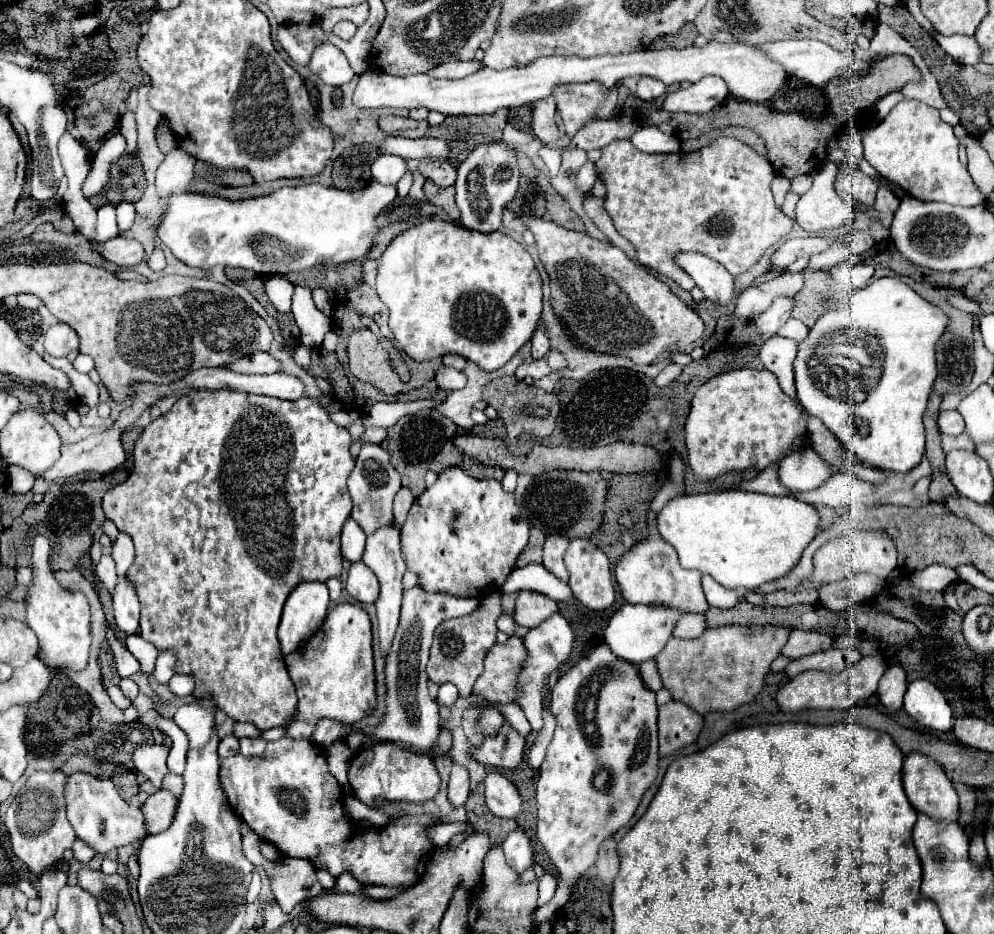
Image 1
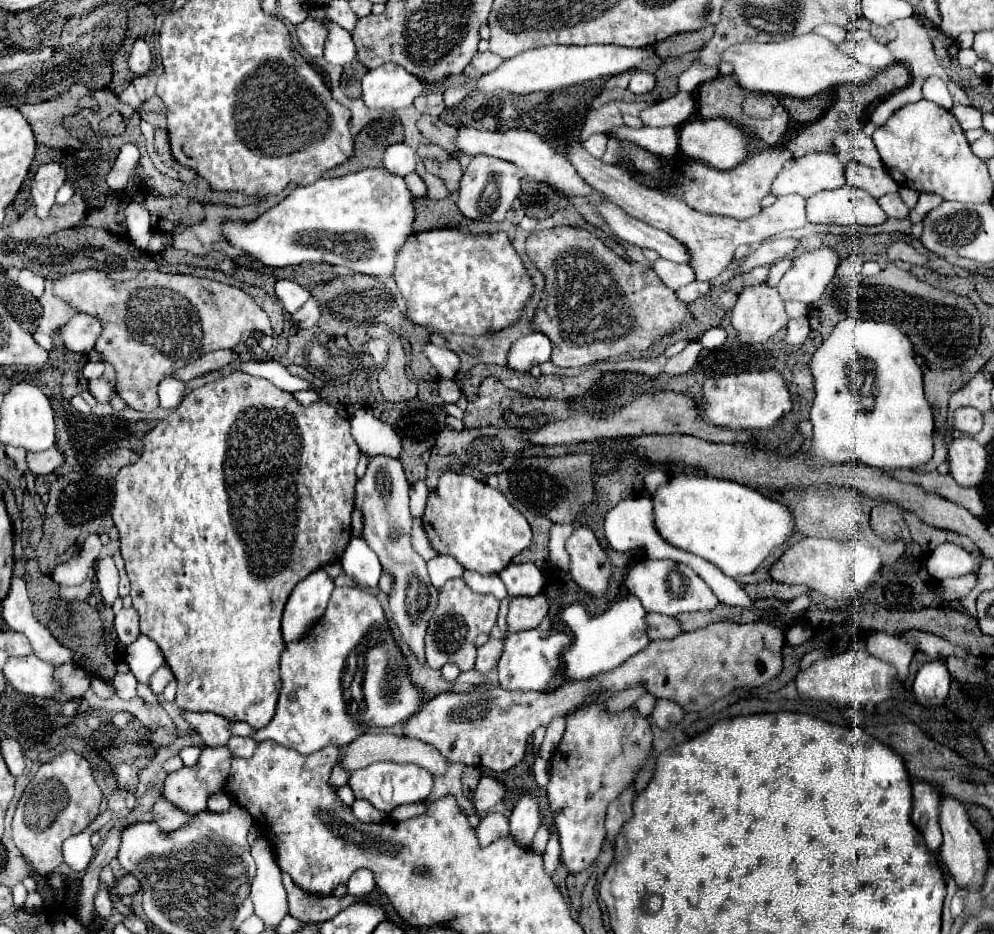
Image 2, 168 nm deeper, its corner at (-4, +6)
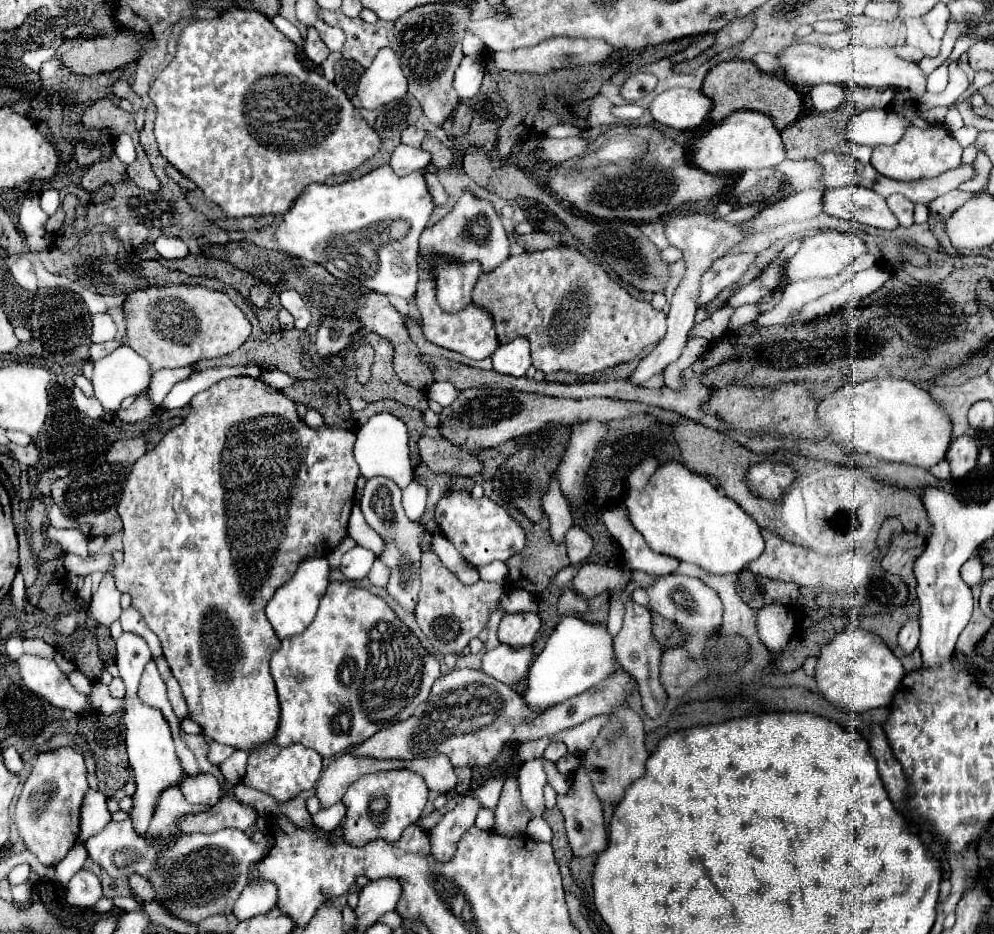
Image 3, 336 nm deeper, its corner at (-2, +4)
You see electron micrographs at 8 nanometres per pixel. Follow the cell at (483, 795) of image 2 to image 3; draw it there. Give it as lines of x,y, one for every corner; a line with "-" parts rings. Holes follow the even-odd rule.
464,798
454,810
448,810
434,828
428,830
430,854
438,862
448,862
454,856
458,840
474,826
478,810
480,804
474,798

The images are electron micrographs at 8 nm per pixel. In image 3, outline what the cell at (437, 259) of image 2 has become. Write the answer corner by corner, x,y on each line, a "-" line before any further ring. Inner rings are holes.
438,260
436,262
436,280
438,280
438,304
446,312
456,312
470,302
476,280
482,276
480,264
456,264

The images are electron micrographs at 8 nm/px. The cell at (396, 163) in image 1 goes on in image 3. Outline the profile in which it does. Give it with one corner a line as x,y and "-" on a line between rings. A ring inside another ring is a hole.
400,144
392,158
390,158
390,166
394,168
394,172
398,176
406,176
414,170
422,170
430,164
430,154
422,148
412,148
412,146
406,146
406,144

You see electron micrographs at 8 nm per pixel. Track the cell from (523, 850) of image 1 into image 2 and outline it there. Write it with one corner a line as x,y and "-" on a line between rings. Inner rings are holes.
522,796
510,816
510,836
522,848
530,848
538,826
540,826
540,812
536,798

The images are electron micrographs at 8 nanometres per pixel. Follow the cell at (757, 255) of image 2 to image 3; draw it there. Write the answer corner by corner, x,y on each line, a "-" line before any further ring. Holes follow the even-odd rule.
738,254
738,256
718,258
714,262
714,266
708,272
704,272
704,278
700,278
700,294
696,300
698,308
704,308
724,288
738,282
740,276
748,270
752,260
754,260
754,254

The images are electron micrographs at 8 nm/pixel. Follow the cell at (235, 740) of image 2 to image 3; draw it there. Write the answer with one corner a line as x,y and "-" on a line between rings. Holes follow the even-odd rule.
210,742
210,746
208,746
208,762
214,764
214,766
222,764
232,754
234,754
234,748
230,748
230,746
216,744
216,742

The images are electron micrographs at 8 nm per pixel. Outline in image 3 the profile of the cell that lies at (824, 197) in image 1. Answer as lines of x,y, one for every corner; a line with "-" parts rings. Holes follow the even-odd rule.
842,186
836,190
826,190
824,212
836,218
858,220
876,228
898,228
896,216
890,212
886,198
860,186

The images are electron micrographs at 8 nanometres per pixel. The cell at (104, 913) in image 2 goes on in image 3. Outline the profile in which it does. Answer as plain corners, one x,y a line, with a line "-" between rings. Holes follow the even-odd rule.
82,868
78,870
72,880
66,884
66,902
70,906
90,908
102,898
102,888
98,876
94,876
90,870

